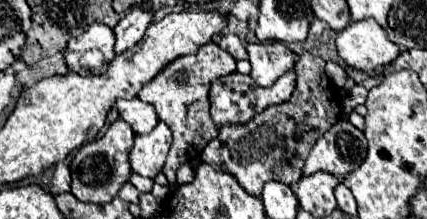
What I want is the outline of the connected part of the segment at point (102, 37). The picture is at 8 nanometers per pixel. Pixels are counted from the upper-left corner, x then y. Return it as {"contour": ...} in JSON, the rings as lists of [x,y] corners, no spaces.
{"contour":[[[94,22],[86,32],[82,32],[80,36],[76,36],[76,38],[72,38],[68,42],[66,54],[64,54],[68,70],[80,72],[80,74],[88,74],[88,70],[80,66],[80,58],[84,56],[84,52],[94,50],[94,48],[104,54],[106,62],[114,60],[114,56],[116,56],[114,44],[116,44],[114,30],[110,26],[106,26],[104,22]]]}

